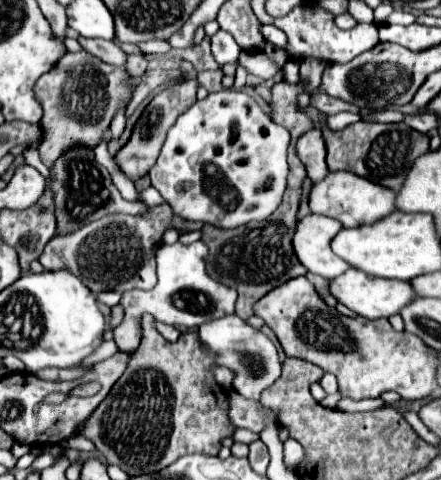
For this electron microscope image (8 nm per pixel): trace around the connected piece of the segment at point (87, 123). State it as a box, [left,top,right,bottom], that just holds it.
[34,52,128,166]

